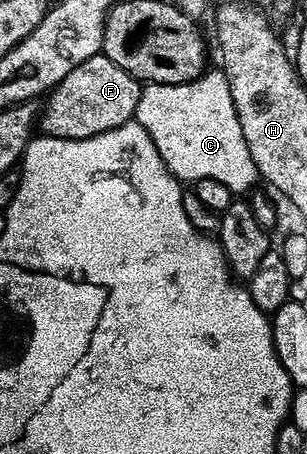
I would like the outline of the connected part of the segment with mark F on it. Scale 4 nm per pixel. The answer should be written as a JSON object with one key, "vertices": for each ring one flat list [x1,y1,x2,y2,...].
{"vertices":[[102,52,94,54,85,64,77,64,46,95,47,107,41,110,38,129,43,129,40,131,49,138,88,138,109,132,134,119,142,90,139,79,125,72,125,68,113,64]]}

